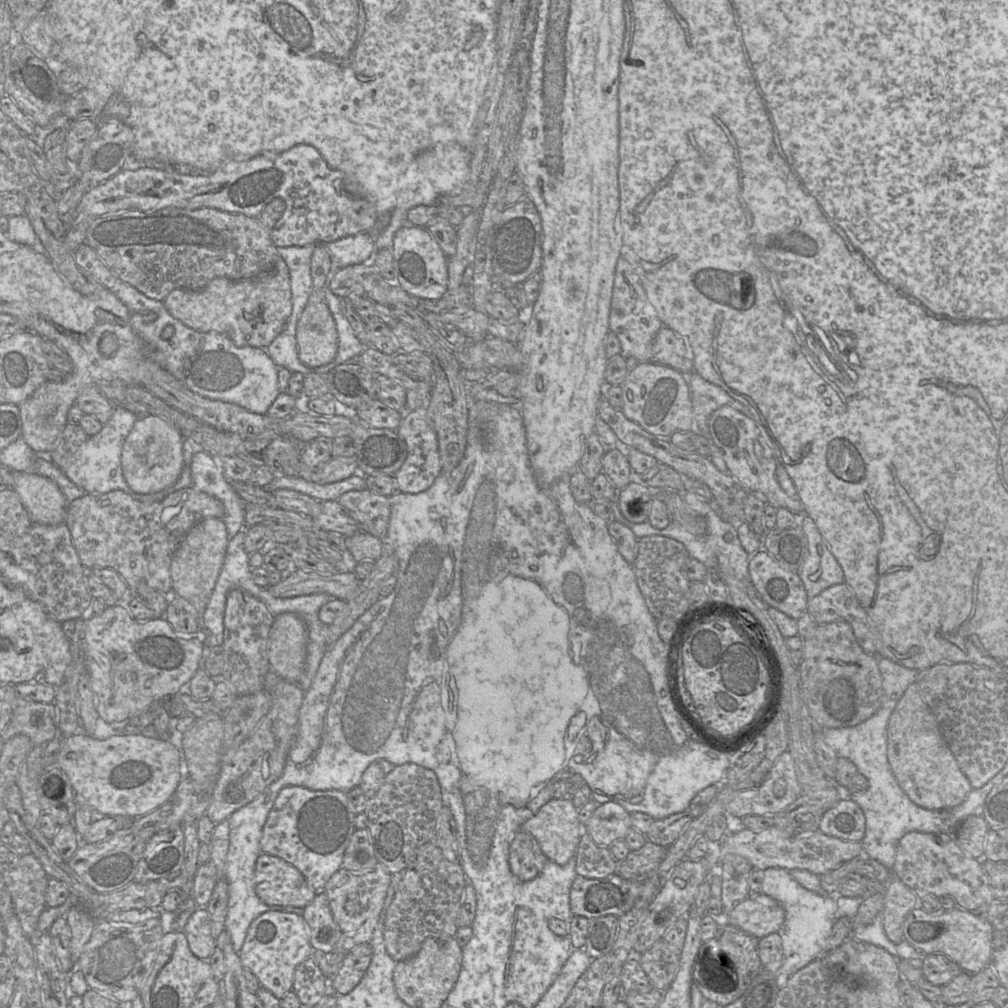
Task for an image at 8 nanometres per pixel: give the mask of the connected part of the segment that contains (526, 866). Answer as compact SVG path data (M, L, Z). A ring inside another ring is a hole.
M524 831L516 833L509 847L508 863L514 876L523 882L536 878L543 870L548 858L537 840Z

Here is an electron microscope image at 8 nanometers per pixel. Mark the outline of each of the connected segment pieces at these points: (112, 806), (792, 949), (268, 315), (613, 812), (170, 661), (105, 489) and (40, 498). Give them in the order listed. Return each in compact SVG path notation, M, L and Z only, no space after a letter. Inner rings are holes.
M142 734L114 735L97 739L92 735L63 736L57 765L68 777L77 801L86 803L108 817L141 817L166 803L185 775L185 759L180 748L171 742Z
M800 869L763 870L761 893L776 900L785 910L785 920L778 932L784 954L783 964L776 973L776 984L780 990L793 974L823 955L823 949L835 922L837 903L835 896L829 896L824 892L818 875Z
M279 256L272 269L258 277L239 281L217 277L201 290L172 290L163 303L174 318L194 330L222 334L238 347L268 347L292 312L289 270Z
M615 802L599 804L592 816L584 825L584 832L588 833L592 840L599 846L610 847L617 840L624 840L631 828L630 813Z
M124 602L106 606L98 615L86 615L85 624L85 666L95 694L96 710L107 723L128 721L153 702L172 697L184 690L190 679L200 668L203 644L195 636L177 634L164 617L147 621L134 619Z
M114 407L110 419L103 425L101 431L96 435L88 437L78 451L70 458L69 465L60 469L75 485L82 488L87 494L105 494L114 490L122 490L132 498L146 503L161 501L174 491L191 487L192 478L190 466L195 452L195 445L190 439L184 439L183 469L173 485L160 492L151 494L135 493L128 486L123 476L121 455L125 440L137 419L138 417L134 413L121 407Z
M13 471L13 486L31 519L42 525L65 522L68 501L58 485L34 471Z

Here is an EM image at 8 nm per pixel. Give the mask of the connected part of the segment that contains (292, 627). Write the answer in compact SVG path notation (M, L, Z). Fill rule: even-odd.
M294 613L274 617L268 639L270 669L285 681L297 683L307 657L307 627Z

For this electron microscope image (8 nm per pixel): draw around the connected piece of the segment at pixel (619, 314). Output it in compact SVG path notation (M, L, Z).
M620 257L615 269L609 313L609 331L618 337L621 345L620 355L626 359L629 370L638 363L652 362L652 343L662 326L665 325L648 300L636 271L627 260Z

